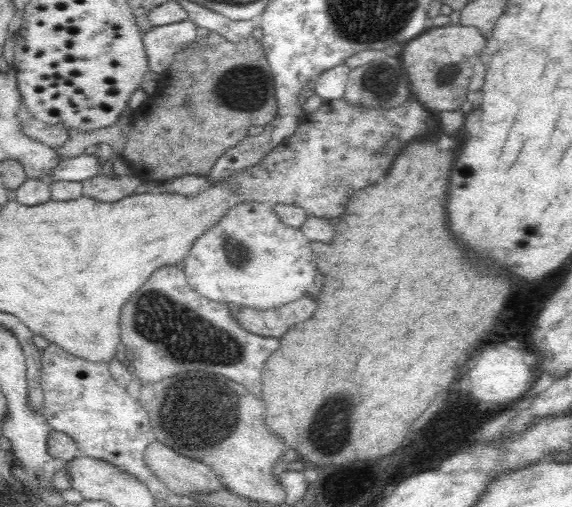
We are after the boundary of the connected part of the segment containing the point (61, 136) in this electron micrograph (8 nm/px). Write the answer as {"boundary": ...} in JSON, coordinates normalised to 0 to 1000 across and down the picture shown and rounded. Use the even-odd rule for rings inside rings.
{"boundary":[[[35,199],[31,235],[38,239],[38,243],[35,243],[35,247],[38,247],[38,258],[42,258],[52,274],[70,278],[70,282],[80,286],[80,290],[105,294],[105,290],[119,278],[119,270],[122,270],[119,254],[105,254],[105,250],[94,250],[94,247],[77,243],[77,239],[66,239],[66,235],[49,219],[49,211],[42,207],[42,199]]]}

